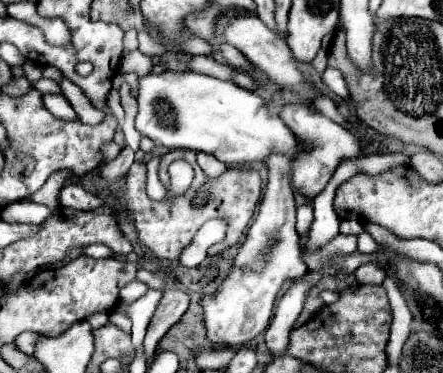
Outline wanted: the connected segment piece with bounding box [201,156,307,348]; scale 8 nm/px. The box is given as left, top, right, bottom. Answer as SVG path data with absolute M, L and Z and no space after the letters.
M269 156L267 170L269 182L259 204L257 218L251 224L229 274L213 296L205 296L201 300L207 338L215 348L237 348L261 334L269 326L273 304L281 286L287 280L307 274L307 264L301 258L301 238L295 230L295 200L289 180L291 164L285 156Z

